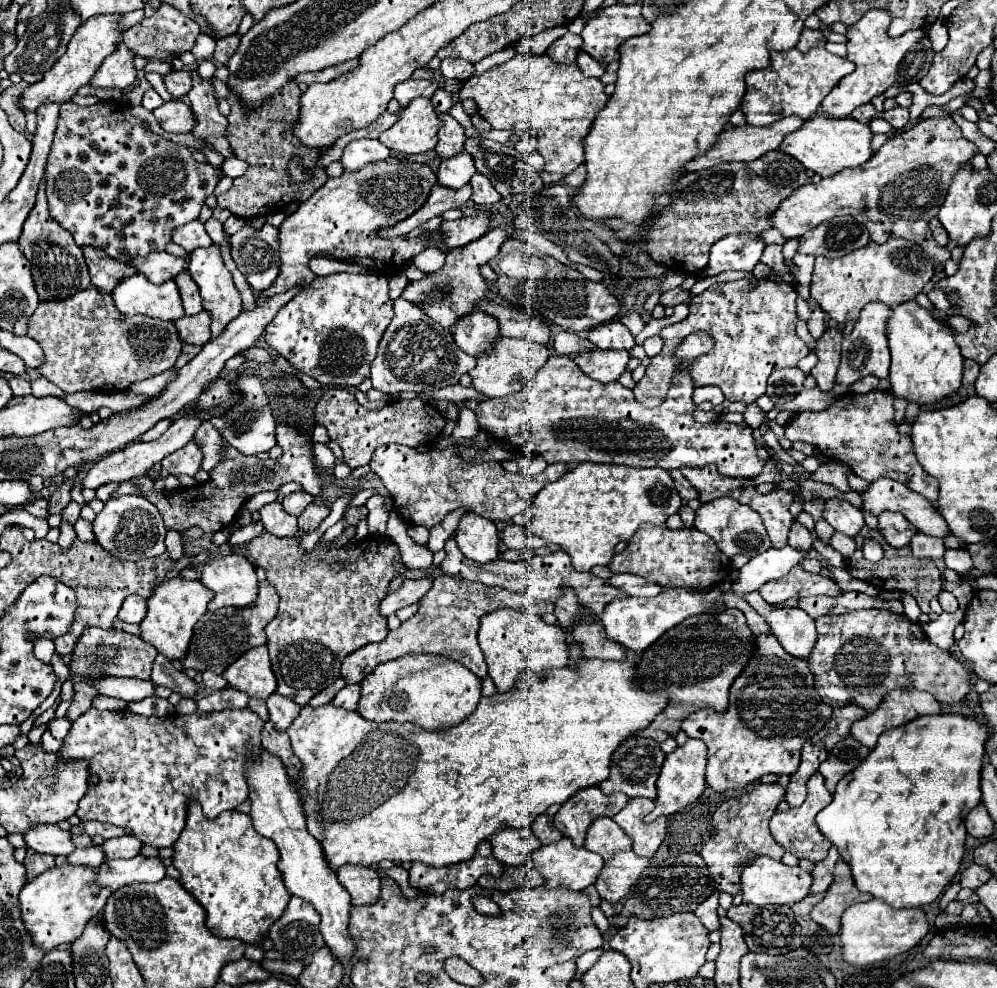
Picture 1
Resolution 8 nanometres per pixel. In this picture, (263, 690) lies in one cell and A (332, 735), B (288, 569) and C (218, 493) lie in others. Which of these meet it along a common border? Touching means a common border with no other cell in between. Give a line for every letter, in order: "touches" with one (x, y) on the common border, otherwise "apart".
A: apart
B: touches (272, 667)
C: apart

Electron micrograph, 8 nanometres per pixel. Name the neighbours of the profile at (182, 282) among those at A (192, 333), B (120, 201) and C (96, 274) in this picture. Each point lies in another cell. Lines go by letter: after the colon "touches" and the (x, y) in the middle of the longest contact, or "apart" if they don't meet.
A: touches (195, 314)
B: apart
C: apart

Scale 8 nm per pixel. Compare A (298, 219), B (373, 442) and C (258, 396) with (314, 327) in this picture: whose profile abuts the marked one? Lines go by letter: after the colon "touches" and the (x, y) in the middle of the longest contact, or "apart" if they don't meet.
A: touches (380, 275)
B: touches (335, 387)
C: apart

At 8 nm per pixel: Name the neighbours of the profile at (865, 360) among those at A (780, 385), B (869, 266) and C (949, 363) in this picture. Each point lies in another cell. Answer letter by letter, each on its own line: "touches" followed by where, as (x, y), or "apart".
A: apart
B: touches (864, 306)
C: touches (888, 343)

